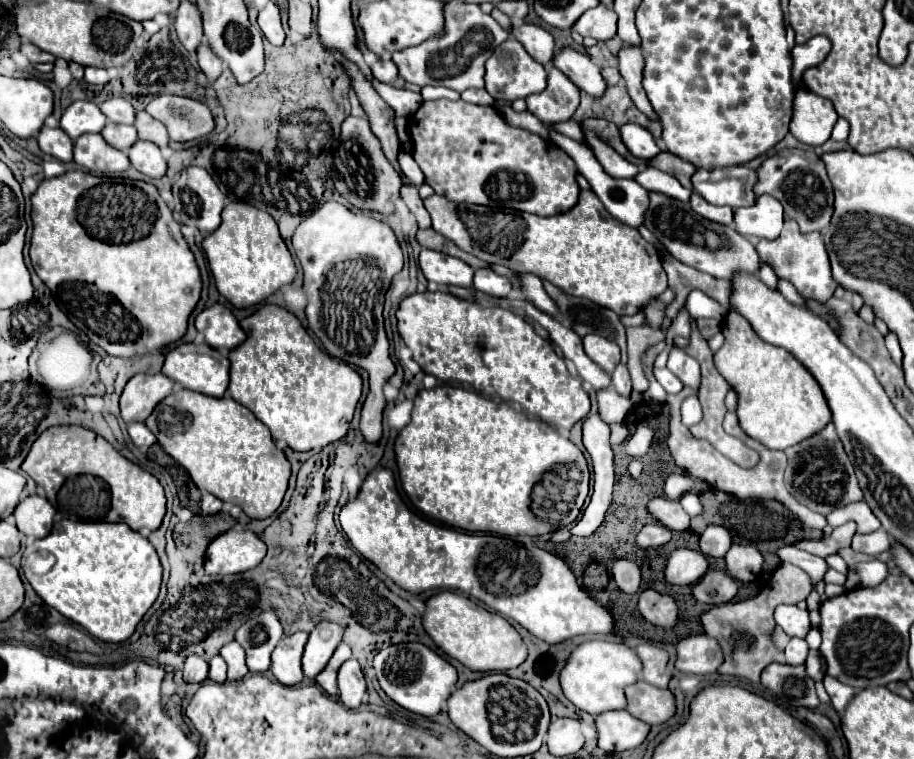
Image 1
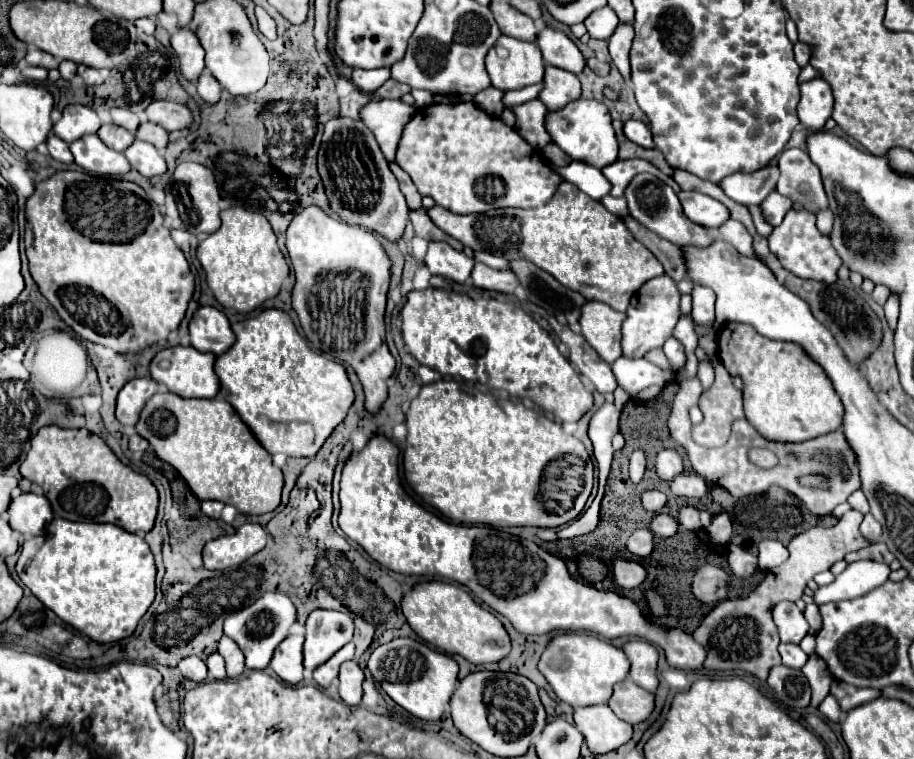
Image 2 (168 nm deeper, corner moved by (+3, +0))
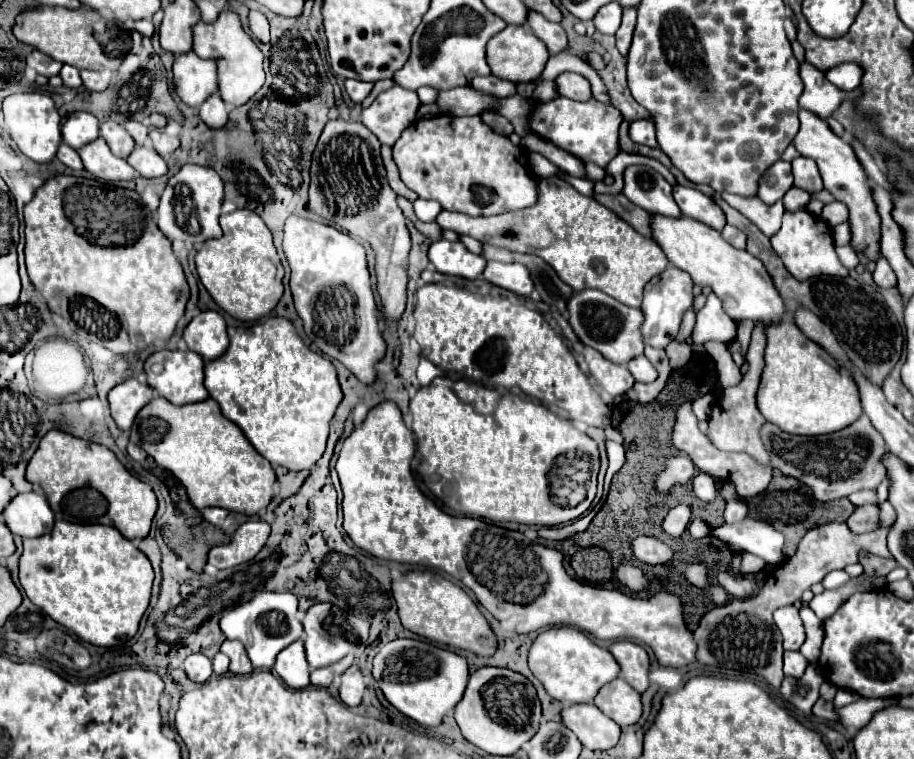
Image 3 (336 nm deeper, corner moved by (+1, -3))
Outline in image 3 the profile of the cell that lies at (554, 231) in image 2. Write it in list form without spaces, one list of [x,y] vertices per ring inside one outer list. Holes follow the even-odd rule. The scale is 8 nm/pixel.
[[[560,177],[540,179],[540,195],[534,207],[494,217],[468,217],[442,211],[436,223],[440,229],[452,229],[494,247],[538,255],[574,291],[600,289],[628,307],[640,307],[644,285],[668,267],[668,259],[658,243],[638,235],[610,209],[596,199],[580,195]]]

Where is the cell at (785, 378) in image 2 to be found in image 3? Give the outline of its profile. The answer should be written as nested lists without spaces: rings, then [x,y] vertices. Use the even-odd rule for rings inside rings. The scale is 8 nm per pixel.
[[[792,321],[764,329],[764,371],[756,395],[760,413],[790,435],[828,435],[854,423],[860,413],[856,383],[816,343],[806,339]]]

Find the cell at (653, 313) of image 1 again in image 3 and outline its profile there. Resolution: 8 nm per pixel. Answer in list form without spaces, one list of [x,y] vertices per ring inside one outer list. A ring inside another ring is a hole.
[[[668,265],[666,271],[662,271],[660,275],[656,275],[654,279],[648,281],[648,285],[644,287],[644,299],[642,299],[642,313],[644,313],[644,321],[642,321],[642,337],[644,337],[644,345],[656,347],[656,349],[664,349],[668,343],[674,341],[674,337],[678,335],[678,327],[682,321],[684,311],[690,309],[694,295],[692,295],[692,279],[690,275],[686,275],[686,271]]]

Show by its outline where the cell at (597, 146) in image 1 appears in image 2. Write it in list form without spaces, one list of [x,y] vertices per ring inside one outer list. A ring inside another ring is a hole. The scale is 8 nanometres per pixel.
[[[578,98],[560,110],[548,112],[546,128],[548,128],[548,134],[552,136],[552,142],[558,144],[572,160],[592,164],[594,168],[604,168],[618,160],[618,142],[612,128],[610,110],[598,100]]]

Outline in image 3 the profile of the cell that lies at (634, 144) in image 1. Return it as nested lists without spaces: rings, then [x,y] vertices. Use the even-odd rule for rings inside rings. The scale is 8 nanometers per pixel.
[[[640,119],[630,123],[630,139],[638,145],[646,147],[658,147],[656,133],[654,133],[654,121],[652,119]]]

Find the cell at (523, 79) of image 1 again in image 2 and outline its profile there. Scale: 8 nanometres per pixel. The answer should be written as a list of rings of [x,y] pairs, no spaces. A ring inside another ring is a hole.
[[[500,36],[486,54],[486,70],[498,90],[518,90],[538,84],[544,76],[542,52],[534,42]]]

